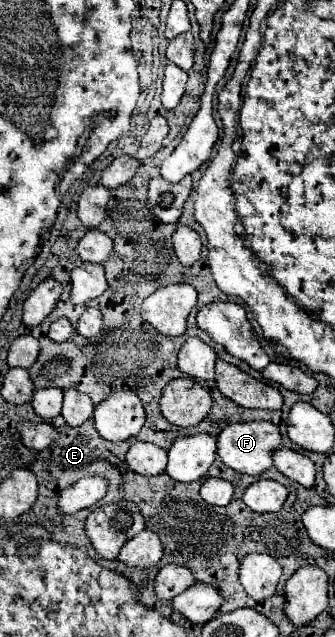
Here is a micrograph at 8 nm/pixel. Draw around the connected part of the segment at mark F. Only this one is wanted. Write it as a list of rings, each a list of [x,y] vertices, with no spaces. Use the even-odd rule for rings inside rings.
[[[234,422],[224,426],[218,436],[218,456],[222,462],[242,474],[258,476],[272,468],[272,454],[282,446],[282,434],[272,422]]]

